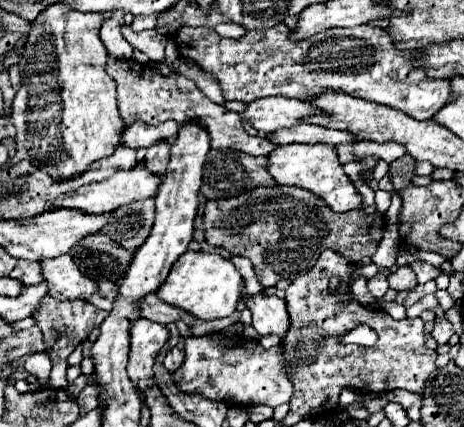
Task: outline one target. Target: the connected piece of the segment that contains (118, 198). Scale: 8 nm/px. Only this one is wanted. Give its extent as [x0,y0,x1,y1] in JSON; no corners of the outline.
[55,169,161,213]

